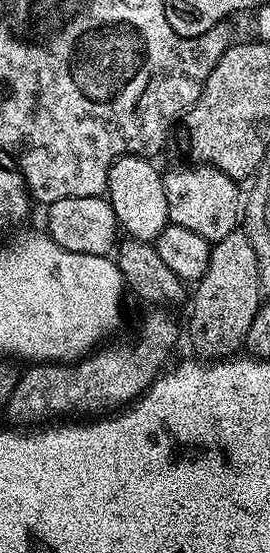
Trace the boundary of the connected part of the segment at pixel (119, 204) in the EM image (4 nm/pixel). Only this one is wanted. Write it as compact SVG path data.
M139 155L120 157L110 167L107 200L112 202L112 210L119 228L124 229L129 238L138 241L155 242L156 236L169 225L166 191L161 170L152 166L149 158Z

